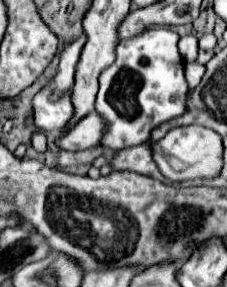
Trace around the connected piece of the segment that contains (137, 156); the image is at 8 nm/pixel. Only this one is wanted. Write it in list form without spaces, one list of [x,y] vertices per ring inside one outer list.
[[[137,145],[137,147],[125,147],[117,153],[111,155],[111,167],[113,169],[125,169],[125,171],[135,171],[135,173],[143,173],[149,175],[153,179],[159,179],[161,183],[171,183],[167,181],[167,177],[161,175],[161,171],[157,169],[151,153],[149,153],[149,145]]]

